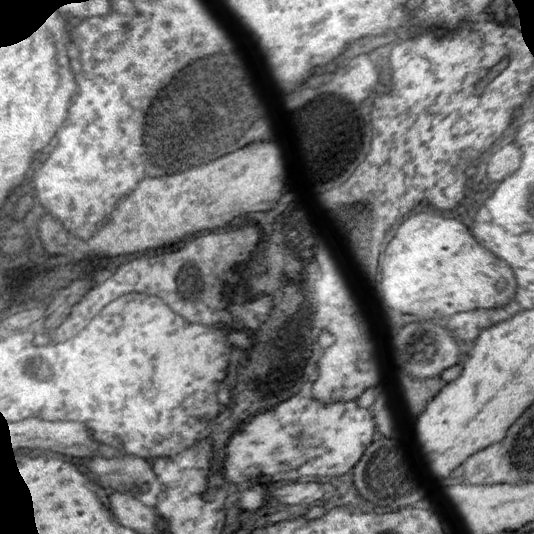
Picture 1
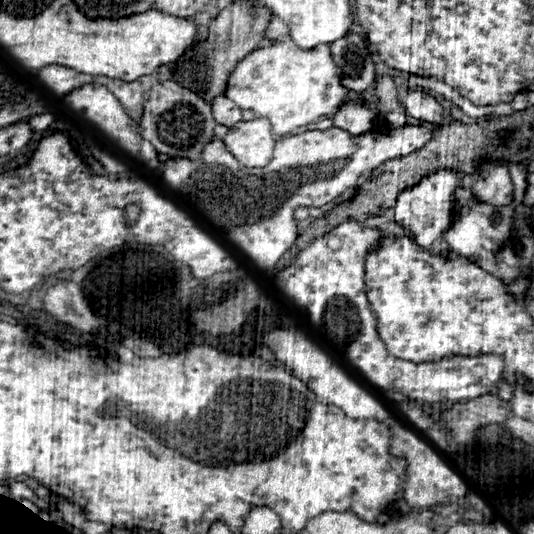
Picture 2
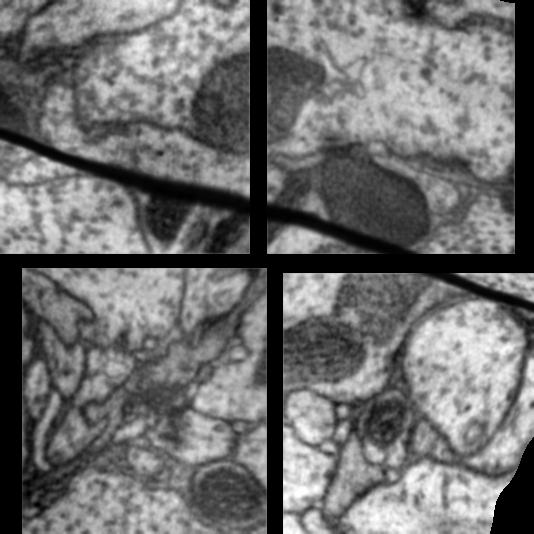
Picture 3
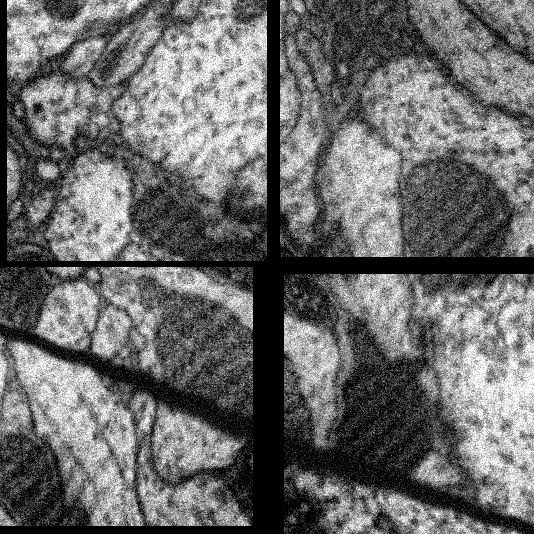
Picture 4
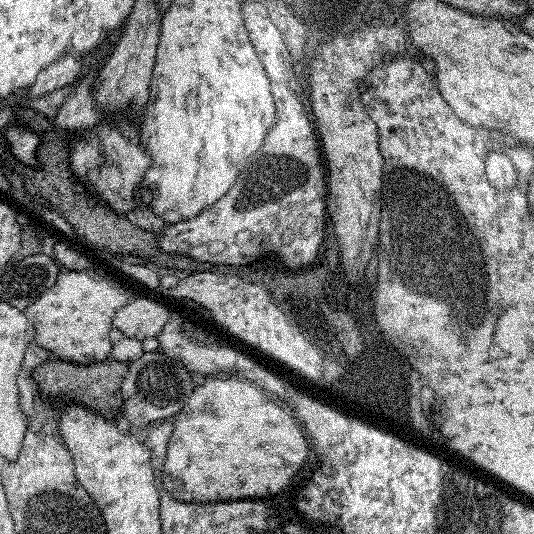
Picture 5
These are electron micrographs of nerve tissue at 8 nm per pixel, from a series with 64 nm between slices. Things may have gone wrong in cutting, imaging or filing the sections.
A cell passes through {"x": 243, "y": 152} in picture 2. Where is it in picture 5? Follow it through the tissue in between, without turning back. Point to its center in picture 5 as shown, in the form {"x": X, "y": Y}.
{"x": 143, "y": 317}

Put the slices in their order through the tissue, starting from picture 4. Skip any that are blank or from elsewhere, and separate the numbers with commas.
4, 1, 3, 5, 2

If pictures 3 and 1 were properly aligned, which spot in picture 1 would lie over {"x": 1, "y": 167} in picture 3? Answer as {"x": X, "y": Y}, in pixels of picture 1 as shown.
{"x": 39, "y": 339}

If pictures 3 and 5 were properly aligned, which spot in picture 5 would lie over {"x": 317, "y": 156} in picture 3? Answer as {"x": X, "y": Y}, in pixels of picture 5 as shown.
{"x": 389, "y": 339}

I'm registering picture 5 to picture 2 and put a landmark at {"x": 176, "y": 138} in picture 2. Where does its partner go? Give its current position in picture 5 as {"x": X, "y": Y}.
{"x": 174, "y": 377}

